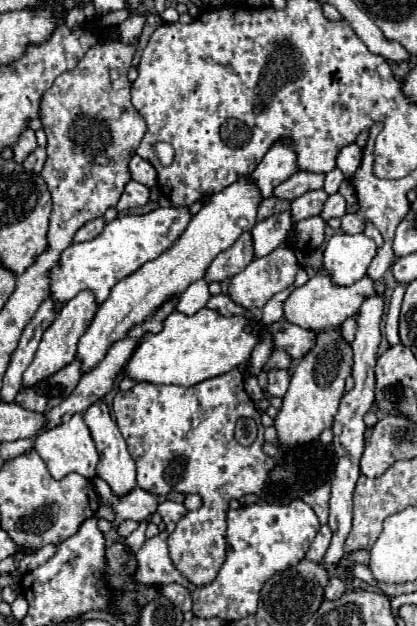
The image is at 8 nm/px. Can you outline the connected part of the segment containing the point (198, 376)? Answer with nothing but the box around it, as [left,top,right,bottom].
[124,308,318,386]

